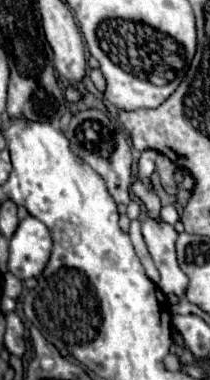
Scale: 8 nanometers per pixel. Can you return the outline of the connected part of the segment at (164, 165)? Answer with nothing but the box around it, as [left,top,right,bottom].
[155,155,177,195]

